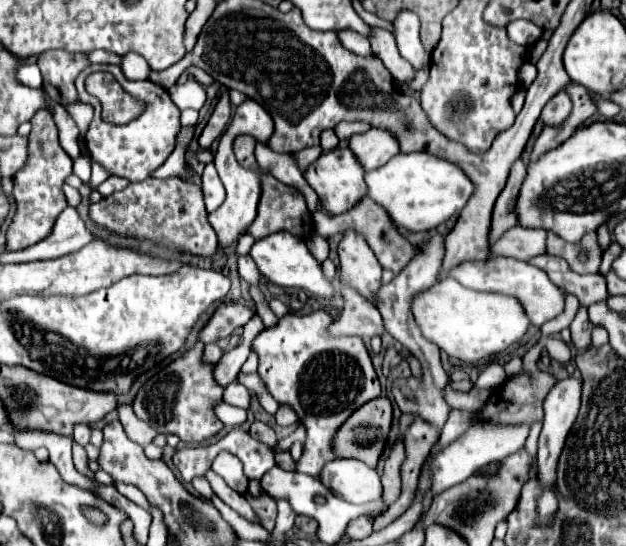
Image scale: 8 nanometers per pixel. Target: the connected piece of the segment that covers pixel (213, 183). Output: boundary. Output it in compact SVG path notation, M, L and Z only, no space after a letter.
M209 162L205 166L201 178L203 178L203 200L205 200L205 208L207 208L207 212L213 212L225 200L225 188L223 188L219 176L217 176L217 170L215 170L213 162Z

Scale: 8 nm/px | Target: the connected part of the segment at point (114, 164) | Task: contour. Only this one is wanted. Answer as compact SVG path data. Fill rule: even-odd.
M91 64L77 78L77 94L79 94L79 102L91 104L93 110L95 110L93 120L89 124L89 130L85 134L85 144L87 144L89 152L93 154L93 158L99 164L103 164L111 174L123 176L129 182L141 182L141 180L145 180L149 176L149 172L153 172L157 166L161 166L165 162L165 158L173 152L181 124L179 124L179 108L171 102L167 90L159 88L157 84L153 84L149 80L131 82L131 80L127 80L123 76L123 72L121 72L119 66L111 66L111 64ZM97 70L111 72L117 78L117 82L123 86L125 92L129 92L131 96L135 96L139 100L145 100L147 102L145 112L139 118L135 118L135 120L131 120L129 124L123 124L123 126L115 126L115 124L105 122L101 118L101 106L99 106L99 102L85 92L85 78L89 74L97 72Z

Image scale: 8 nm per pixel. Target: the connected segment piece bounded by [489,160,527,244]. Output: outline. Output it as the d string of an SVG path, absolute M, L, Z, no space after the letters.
M517 160L511 168L507 186L503 188L503 192L499 194L495 208L493 208L493 216L491 216L491 230L489 230L489 244L493 244L495 240L499 240L499 236L503 236L503 232L507 232L509 228L517 226L517 216L515 216L515 198L519 198L519 188L523 184L527 176L527 164Z

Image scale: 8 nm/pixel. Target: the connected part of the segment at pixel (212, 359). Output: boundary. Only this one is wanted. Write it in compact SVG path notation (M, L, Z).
M207 344L205 350L203 350L203 362L205 364L217 364L221 356L223 356L223 352L217 344Z

